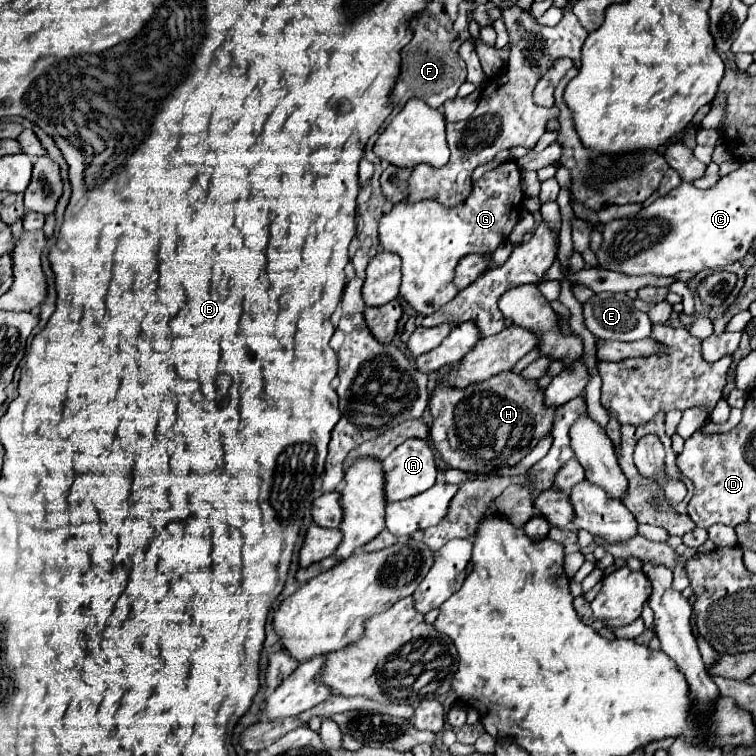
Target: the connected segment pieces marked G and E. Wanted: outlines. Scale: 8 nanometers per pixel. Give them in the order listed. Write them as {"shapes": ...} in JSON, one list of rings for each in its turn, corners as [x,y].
{"shapes":[[[[513,161],[485,173],[475,185],[467,201],[445,207],[437,201],[401,201],[379,223],[379,239],[385,251],[397,253],[403,261],[401,297],[421,315],[431,315],[457,295],[453,285],[455,265],[463,255],[491,255],[505,239],[509,239],[521,213],[521,171]]],[[[597,293],[591,301],[583,303],[585,325],[599,339],[617,339],[617,341],[637,341],[651,335],[651,319],[633,309],[633,301],[625,293]]]]}

